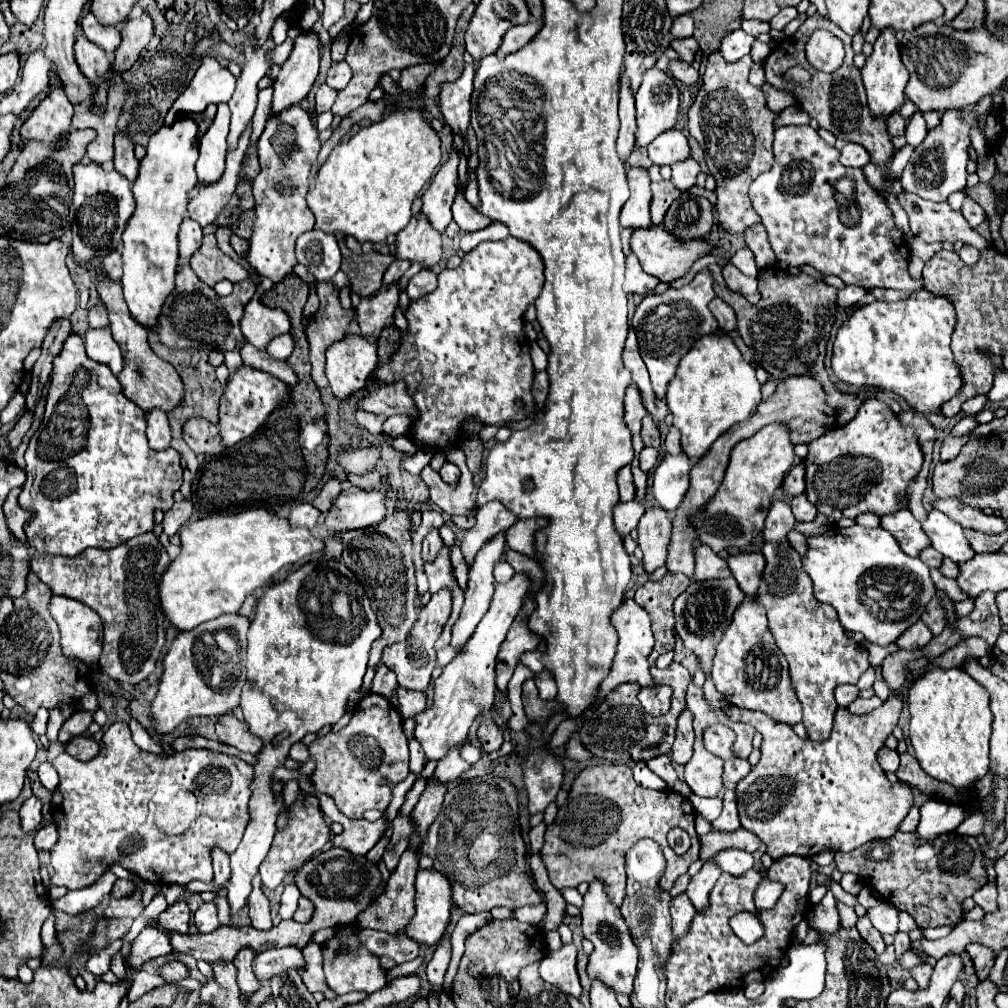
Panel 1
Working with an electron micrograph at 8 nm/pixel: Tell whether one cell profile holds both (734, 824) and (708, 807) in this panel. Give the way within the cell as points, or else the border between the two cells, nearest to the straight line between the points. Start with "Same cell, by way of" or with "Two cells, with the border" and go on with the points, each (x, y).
Two cells, with the border (712, 823), (722, 813), (723, 800), (721, 799), (721, 796)

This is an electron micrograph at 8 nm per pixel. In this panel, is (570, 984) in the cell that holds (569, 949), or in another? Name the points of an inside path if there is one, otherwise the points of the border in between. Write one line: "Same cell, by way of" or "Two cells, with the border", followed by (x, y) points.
Same cell, by way of (565, 967)

